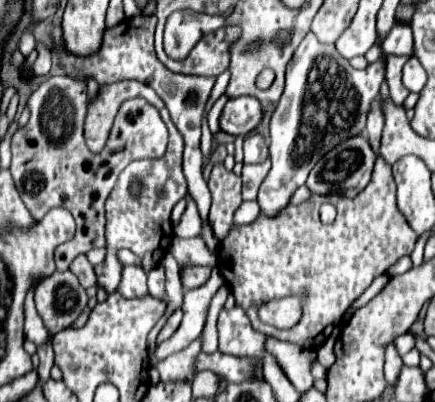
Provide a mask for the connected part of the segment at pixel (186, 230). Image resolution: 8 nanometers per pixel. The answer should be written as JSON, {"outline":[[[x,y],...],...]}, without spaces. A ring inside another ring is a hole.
{"outline":[[[189,193],[185,195],[186,209],[179,224],[174,227],[174,235],[178,238],[192,238],[199,236],[202,220],[195,201]]]}

